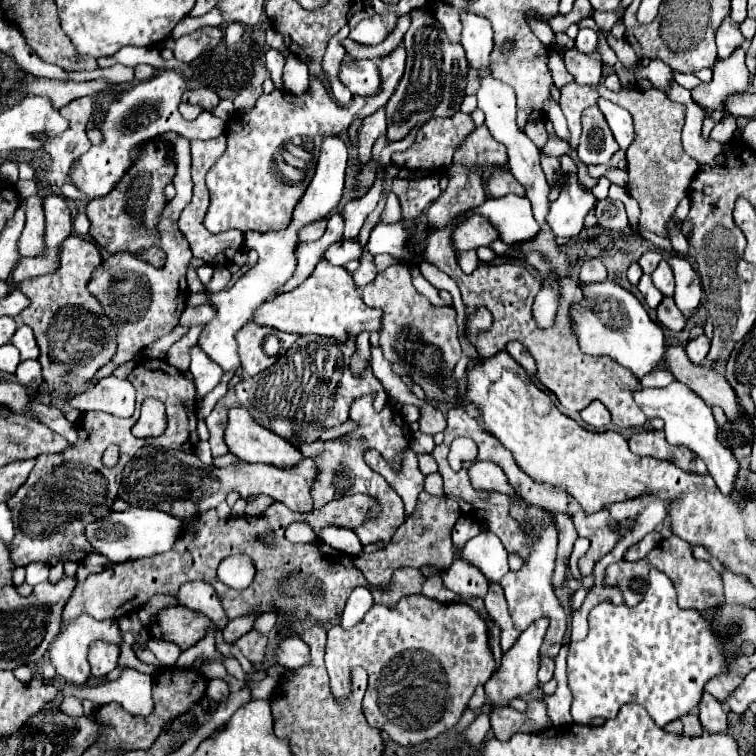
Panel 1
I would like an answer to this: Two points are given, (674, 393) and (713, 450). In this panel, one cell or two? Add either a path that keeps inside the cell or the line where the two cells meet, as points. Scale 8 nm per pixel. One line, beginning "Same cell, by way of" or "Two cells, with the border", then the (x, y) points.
Same cell, by way of (694, 420)

